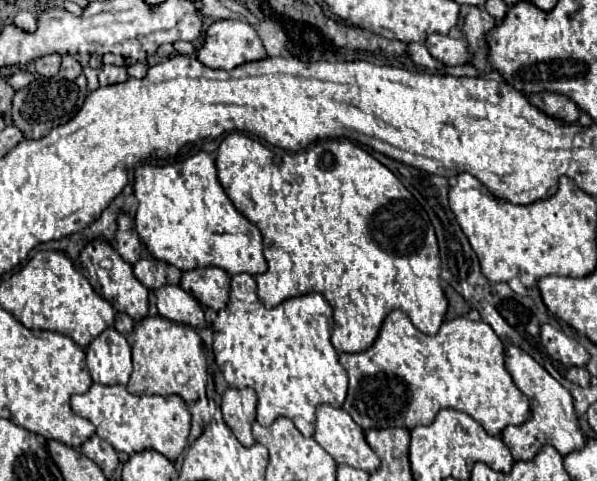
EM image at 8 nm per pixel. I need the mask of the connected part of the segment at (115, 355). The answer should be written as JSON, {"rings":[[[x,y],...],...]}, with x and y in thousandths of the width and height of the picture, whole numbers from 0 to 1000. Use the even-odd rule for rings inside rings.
{"rings":[[[181,682],[144,723],[144,761],[161,798],[211,798],[221,778],[218,715],[194,682]]]}

